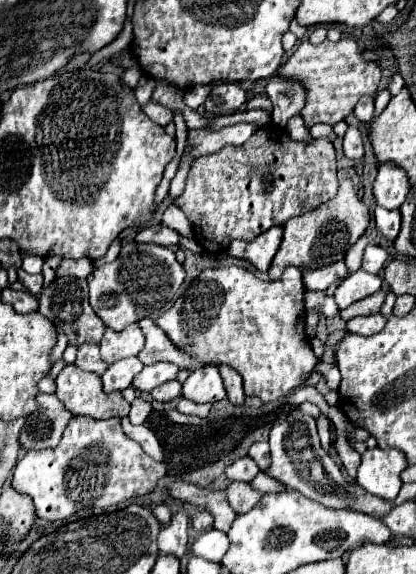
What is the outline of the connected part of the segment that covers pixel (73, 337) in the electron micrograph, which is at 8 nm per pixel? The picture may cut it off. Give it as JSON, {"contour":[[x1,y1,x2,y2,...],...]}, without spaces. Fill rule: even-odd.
{"contour":[[57,277,51,285,43,287,39,295,39,313,43,317,49,317,57,325,61,325,63,333,69,339,69,345,83,345,83,343,97,343,103,337,105,323,95,315,95,311,89,305,89,295,87,295,87,281,77,279,77,277]]}

